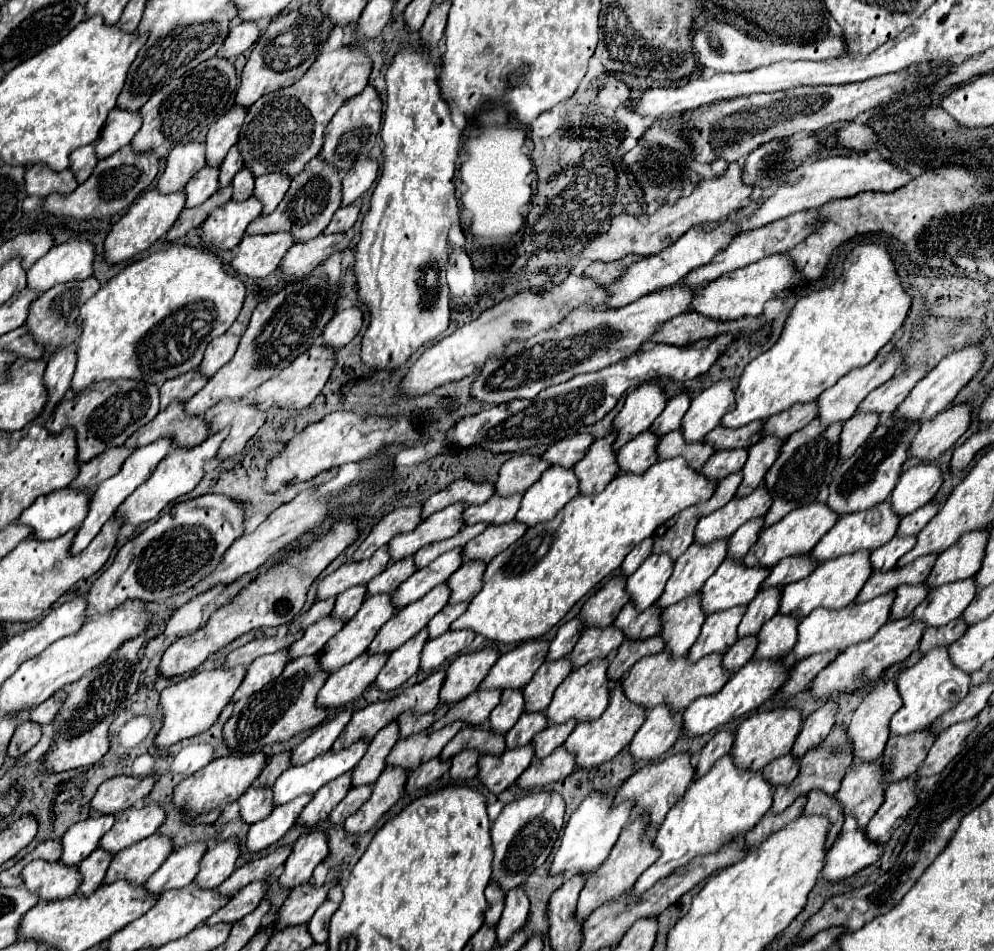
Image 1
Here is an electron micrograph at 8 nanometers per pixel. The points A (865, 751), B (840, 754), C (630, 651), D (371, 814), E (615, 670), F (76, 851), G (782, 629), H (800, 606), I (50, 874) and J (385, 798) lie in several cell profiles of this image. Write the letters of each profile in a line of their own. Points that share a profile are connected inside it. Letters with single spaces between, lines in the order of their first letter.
A
B
C E
D J
F
G
H
I

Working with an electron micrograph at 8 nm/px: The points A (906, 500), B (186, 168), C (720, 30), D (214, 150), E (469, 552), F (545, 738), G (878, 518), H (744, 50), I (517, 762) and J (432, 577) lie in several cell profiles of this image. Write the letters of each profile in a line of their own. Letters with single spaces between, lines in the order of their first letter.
A
B
C H
D
E
F
G
I
J

